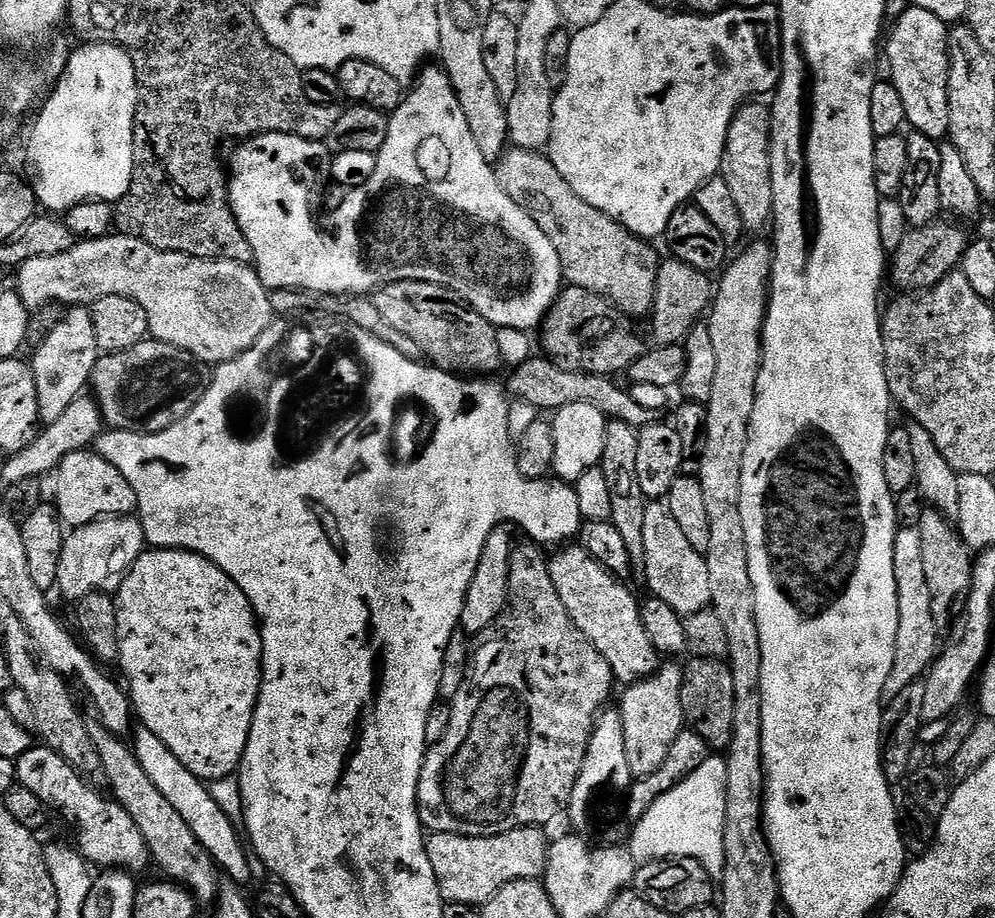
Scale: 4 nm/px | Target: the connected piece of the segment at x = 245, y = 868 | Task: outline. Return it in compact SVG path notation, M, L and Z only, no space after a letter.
M140 726L135 732L134 751L142 770L146 770L146 774L149 775L150 782L154 782L154 786L162 790L162 798L166 798L166 802L170 802L170 806L174 806L174 810L182 814L182 819L186 821L186 826L190 826L190 830L194 830L198 842L202 842L202 846L206 846L208 853L216 859L216 867L223 870L236 884L246 885L247 880L253 879L253 875L252 867L248 864L249 853L246 851L245 841L230 822L230 818L226 818L222 806L214 802L211 787L194 774L190 774L190 770L186 770L186 766L182 766L182 762L174 758L174 754L165 746L162 738L158 738L150 729Z

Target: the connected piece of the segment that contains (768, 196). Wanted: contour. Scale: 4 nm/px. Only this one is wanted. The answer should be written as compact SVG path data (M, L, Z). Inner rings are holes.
M744 102L736 109L736 116L730 122L722 165L722 179L730 186L734 200L738 202L744 227L749 233L760 232L767 224L769 227L774 216L772 114L767 103L756 103L760 102Z

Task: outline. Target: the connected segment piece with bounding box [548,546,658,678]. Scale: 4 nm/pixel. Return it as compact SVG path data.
M564 546L559 549L560 552L556 557L548 560L548 568L550 577L553 578L554 586L558 590L558 594L565 603L566 610L572 618L576 626L588 636L590 642L597 647L605 656L607 662L613 667L616 674L629 672L632 678L643 678L651 676L658 667L658 651L653 644L650 634L647 633L646 626L642 620L640 609L641 601L636 601L636 596L623 584L619 575L608 571L604 565L596 561L589 554L587 548L577 546L577 548L568 548L572 546Z

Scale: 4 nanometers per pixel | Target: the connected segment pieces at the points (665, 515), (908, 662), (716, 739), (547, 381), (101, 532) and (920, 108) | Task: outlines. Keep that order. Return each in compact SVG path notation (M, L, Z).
M652 502L648 505L642 552L648 555L648 584L655 599L674 606L674 610L685 618L705 611L711 605L712 587L705 553L690 546L690 538L686 538L682 526L663 503Z
M904 526L897 531L894 542L894 576L900 618L894 670L890 672L890 678L884 687L885 693L892 698L927 673L935 664L938 649L941 647L942 632L937 628L934 610L930 608L930 586L926 584L926 569L922 562L922 534L919 527Z
M705 656L689 659L689 664L683 665L684 681L682 690L682 710L689 729L696 731L714 750L727 750L732 741L734 730L734 674L731 667L723 659L711 660Z
M530 358L524 364L515 365L510 392L517 400L530 402L537 410L555 410L574 406L574 402L586 402L598 406L604 415L612 420L624 420L633 424L636 429L645 428L650 424L657 424L660 420L659 411L655 408L642 406L635 395L623 392L615 383L613 377L602 374L586 374L578 370L562 370L553 360L547 358Z
M135 515L104 516L80 528L73 528L64 537L56 588L71 602L78 602L91 592L115 593L120 581L127 576L144 551L144 527Z
M908 7L902 15L895 17L892 33L887 33L886 48L888 44L888 72L898 94L902 94L902 102L906 105L906 118L908 124L931 140L940 142L945 139L950 130L950 94L948 93L948 75L950 74L950 58L948 57L949 25L942 22L930 10Z

